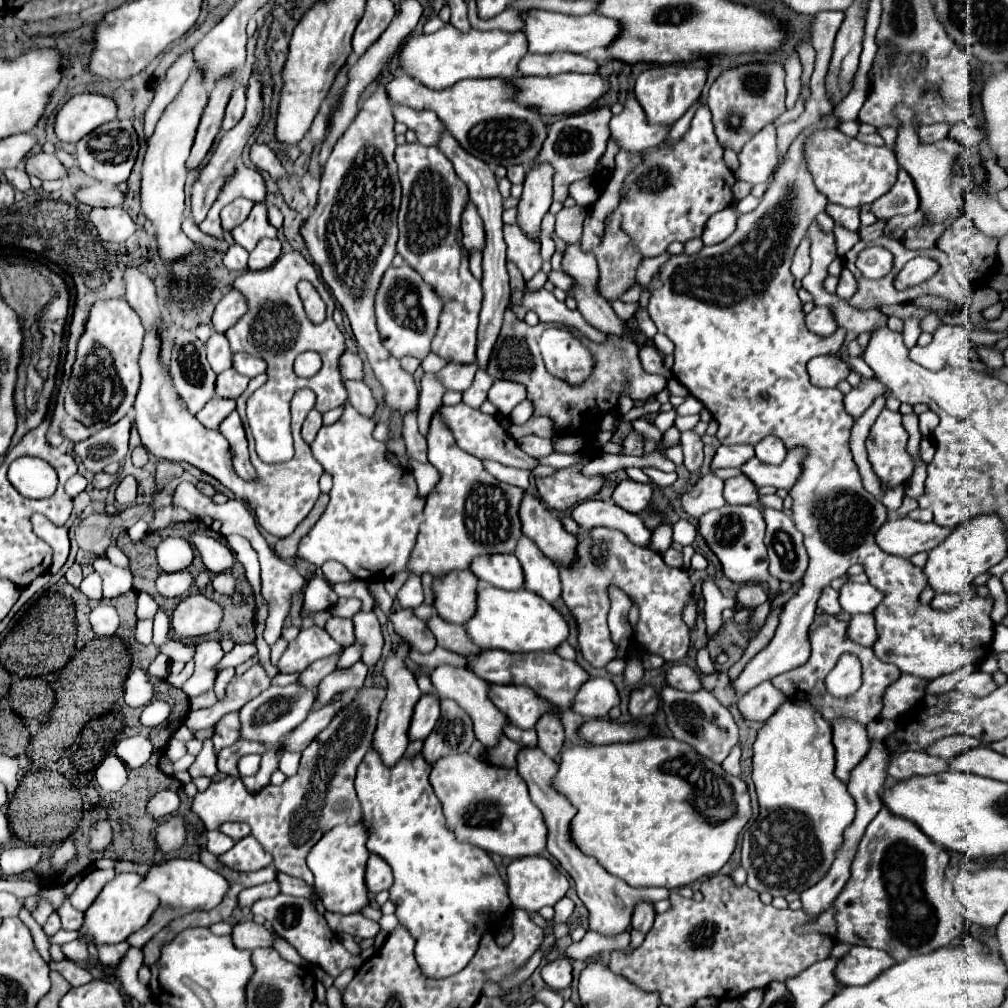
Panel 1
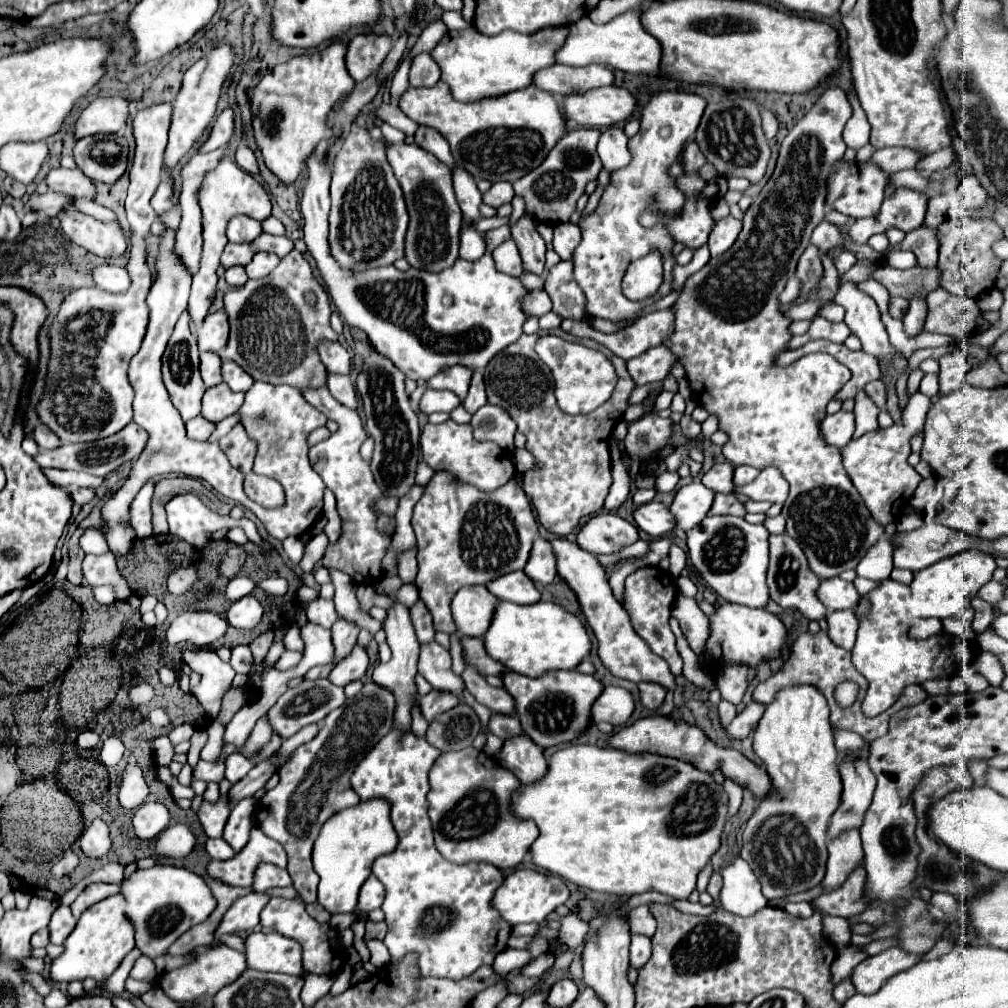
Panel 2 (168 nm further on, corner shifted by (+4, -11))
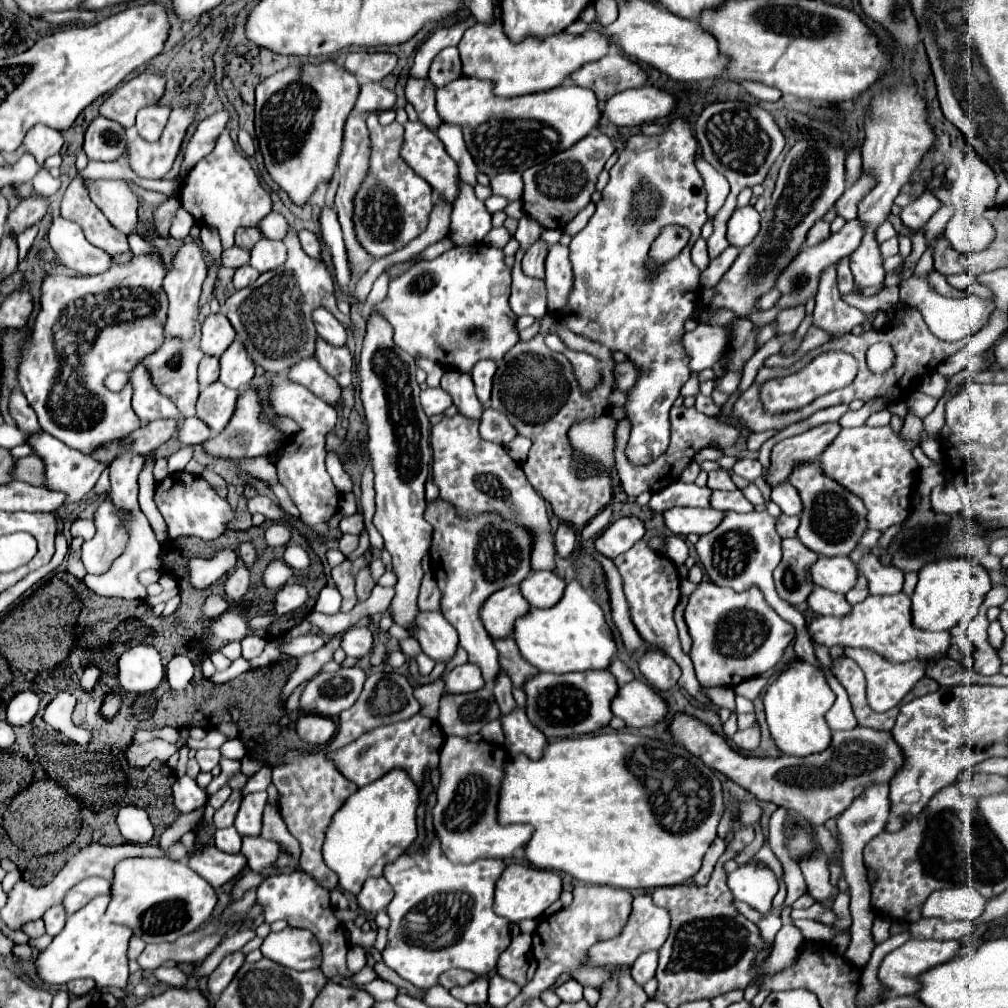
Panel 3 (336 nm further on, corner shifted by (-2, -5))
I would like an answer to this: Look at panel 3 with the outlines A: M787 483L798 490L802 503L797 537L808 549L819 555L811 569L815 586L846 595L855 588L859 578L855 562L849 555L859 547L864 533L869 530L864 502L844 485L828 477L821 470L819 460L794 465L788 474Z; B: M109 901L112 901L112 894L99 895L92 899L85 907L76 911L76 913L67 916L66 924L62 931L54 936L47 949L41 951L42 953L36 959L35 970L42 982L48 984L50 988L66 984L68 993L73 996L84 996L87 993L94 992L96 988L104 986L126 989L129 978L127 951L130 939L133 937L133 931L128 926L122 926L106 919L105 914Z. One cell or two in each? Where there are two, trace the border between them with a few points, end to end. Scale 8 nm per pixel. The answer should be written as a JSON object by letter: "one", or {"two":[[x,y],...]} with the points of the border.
{"A":{"two":[[819,556],[834,556],[848,556]]},"B":{"two":[[66,984],[75,978],[89,977],[95,982],[96,987]]}}

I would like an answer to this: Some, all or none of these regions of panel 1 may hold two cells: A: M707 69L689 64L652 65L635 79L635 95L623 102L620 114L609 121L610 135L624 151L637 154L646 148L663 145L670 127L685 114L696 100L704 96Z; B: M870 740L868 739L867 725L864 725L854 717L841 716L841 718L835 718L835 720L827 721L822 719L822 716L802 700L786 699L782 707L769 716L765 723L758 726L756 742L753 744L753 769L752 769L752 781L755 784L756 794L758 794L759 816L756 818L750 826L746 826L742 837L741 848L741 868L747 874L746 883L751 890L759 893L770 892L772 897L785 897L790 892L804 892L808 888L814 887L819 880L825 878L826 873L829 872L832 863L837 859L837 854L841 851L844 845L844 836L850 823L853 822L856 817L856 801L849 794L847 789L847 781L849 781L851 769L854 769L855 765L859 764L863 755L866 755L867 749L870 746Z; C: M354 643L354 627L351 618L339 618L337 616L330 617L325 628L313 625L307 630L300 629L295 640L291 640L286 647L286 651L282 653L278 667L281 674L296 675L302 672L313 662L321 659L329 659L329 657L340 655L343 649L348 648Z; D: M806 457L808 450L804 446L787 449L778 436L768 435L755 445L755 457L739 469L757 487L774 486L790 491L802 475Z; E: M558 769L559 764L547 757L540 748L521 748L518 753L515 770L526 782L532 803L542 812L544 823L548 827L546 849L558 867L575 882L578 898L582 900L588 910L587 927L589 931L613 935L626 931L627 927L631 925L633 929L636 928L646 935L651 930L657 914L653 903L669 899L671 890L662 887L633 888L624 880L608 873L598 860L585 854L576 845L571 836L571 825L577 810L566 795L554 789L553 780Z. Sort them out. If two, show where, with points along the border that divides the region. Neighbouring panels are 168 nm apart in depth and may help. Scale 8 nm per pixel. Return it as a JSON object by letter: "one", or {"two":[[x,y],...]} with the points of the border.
{"A":{"two":[[634,96],[645,116],[651,122],[663,123],[669,127]]},"B":{"two":[[829,721],[830,739],[834,748],[833,772],[846,783]]},"C":{"two":[[325,628],[324,630],[343,648]]},"D":{"two":[[787,449],[785,458],[776,464],[766,463],[755,457]]},"E":{"two":[[652,903],[648,900],[638,901],[631,909],[631,924]]}}

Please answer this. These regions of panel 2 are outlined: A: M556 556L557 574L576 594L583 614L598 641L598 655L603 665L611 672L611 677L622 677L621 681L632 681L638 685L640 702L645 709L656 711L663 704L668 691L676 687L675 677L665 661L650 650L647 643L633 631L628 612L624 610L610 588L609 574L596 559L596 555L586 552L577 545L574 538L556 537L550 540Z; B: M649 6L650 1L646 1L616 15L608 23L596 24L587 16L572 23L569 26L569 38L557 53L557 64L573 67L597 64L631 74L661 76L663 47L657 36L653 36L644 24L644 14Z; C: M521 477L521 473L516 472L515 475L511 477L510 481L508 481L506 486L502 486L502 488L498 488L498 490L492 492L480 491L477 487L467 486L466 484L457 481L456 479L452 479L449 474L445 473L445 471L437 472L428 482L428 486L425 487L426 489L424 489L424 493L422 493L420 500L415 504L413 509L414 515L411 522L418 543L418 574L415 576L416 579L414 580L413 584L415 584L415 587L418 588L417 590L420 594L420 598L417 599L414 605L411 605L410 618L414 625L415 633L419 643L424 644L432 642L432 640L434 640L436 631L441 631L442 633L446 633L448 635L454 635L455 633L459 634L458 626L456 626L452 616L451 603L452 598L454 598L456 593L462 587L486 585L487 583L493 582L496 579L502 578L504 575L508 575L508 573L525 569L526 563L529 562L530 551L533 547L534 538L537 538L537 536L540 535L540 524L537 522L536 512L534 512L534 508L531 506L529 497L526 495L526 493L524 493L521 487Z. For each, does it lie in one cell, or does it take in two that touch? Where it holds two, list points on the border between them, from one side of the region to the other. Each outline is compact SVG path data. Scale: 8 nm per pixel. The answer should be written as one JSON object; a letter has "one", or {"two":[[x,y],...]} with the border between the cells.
{"A":{"two":[[636,683],[640,681],[657,682],[669,690]]},"B":"one","C":{"two":[[419,599],[423,601],[429,611],[432,617],[432,624],[436,630]]}}

